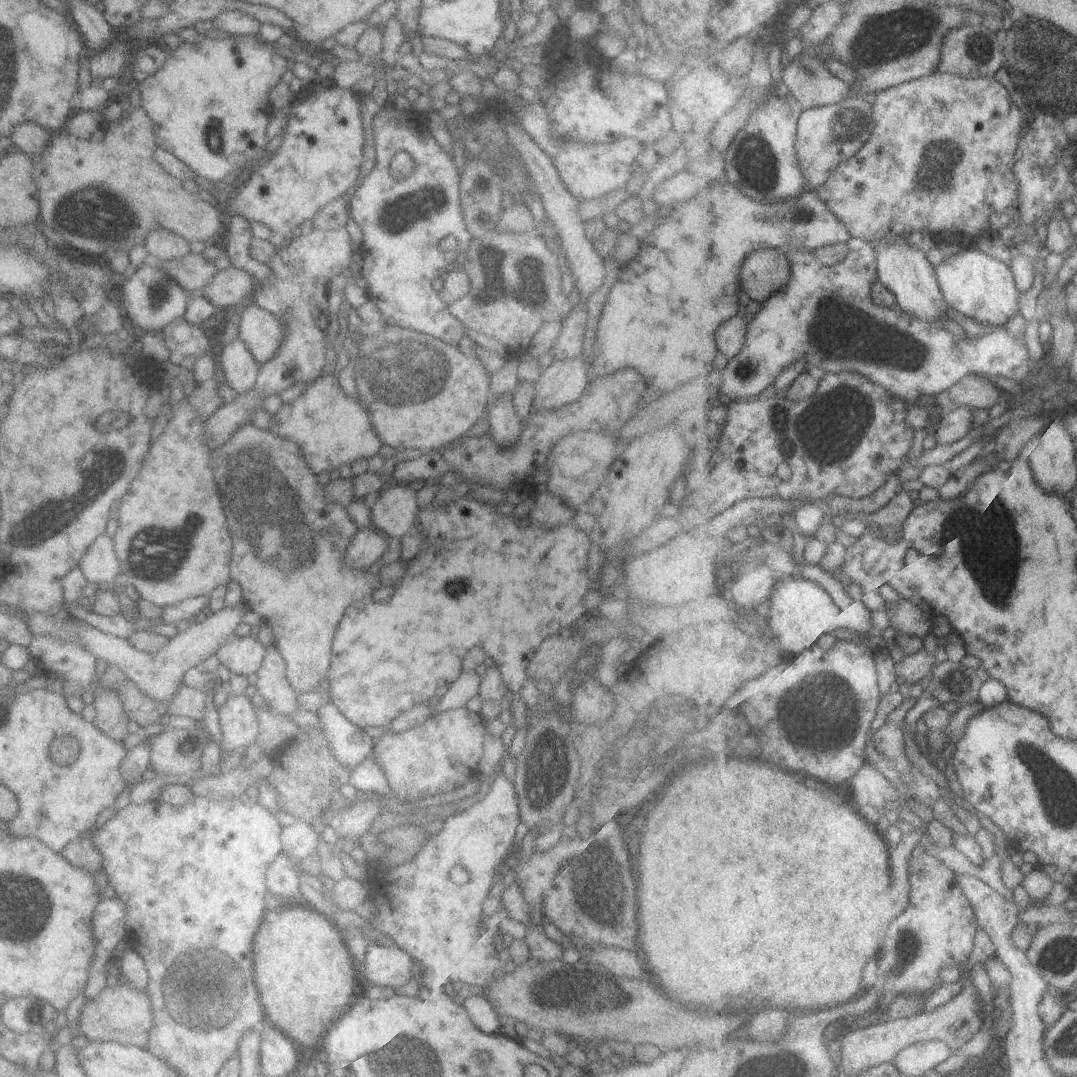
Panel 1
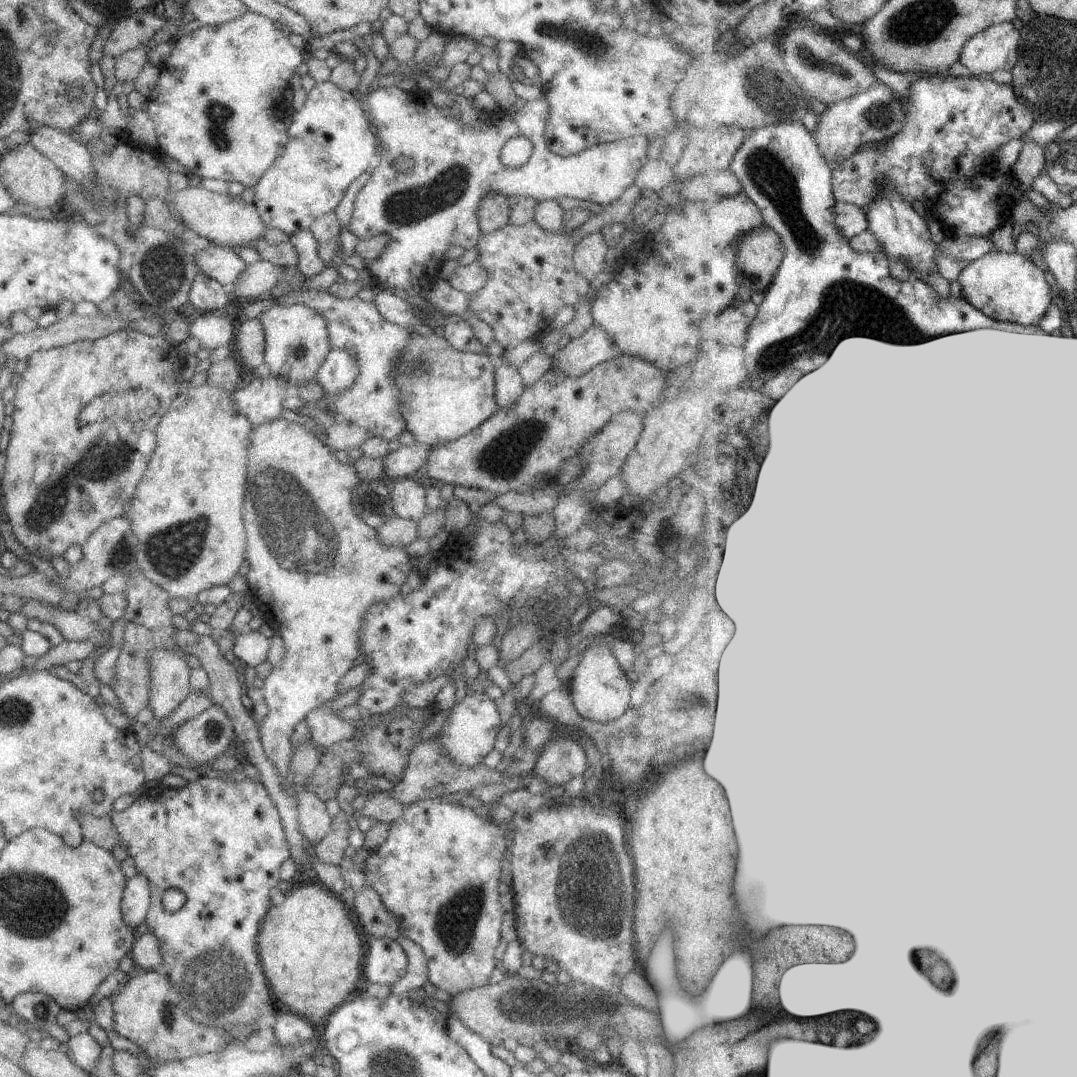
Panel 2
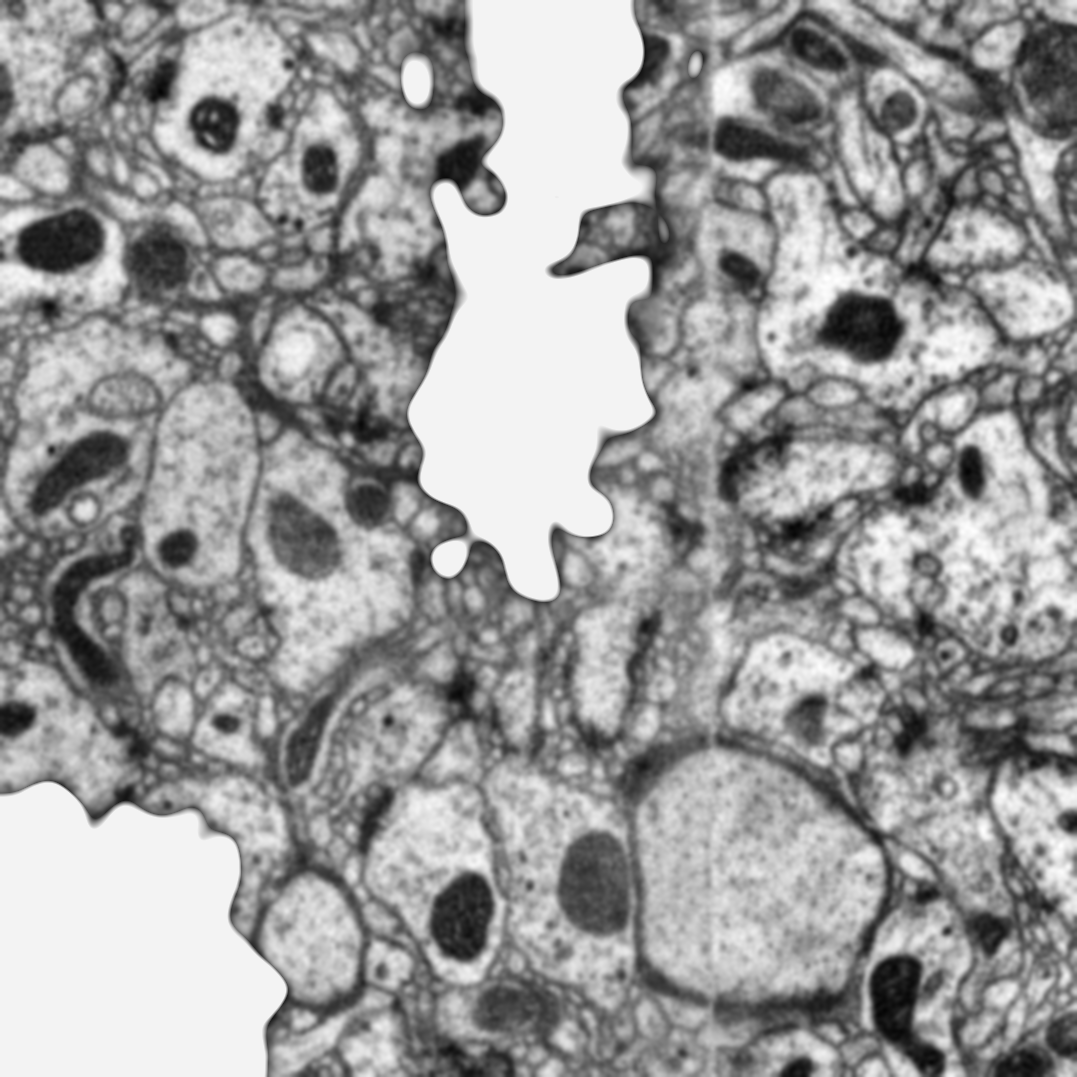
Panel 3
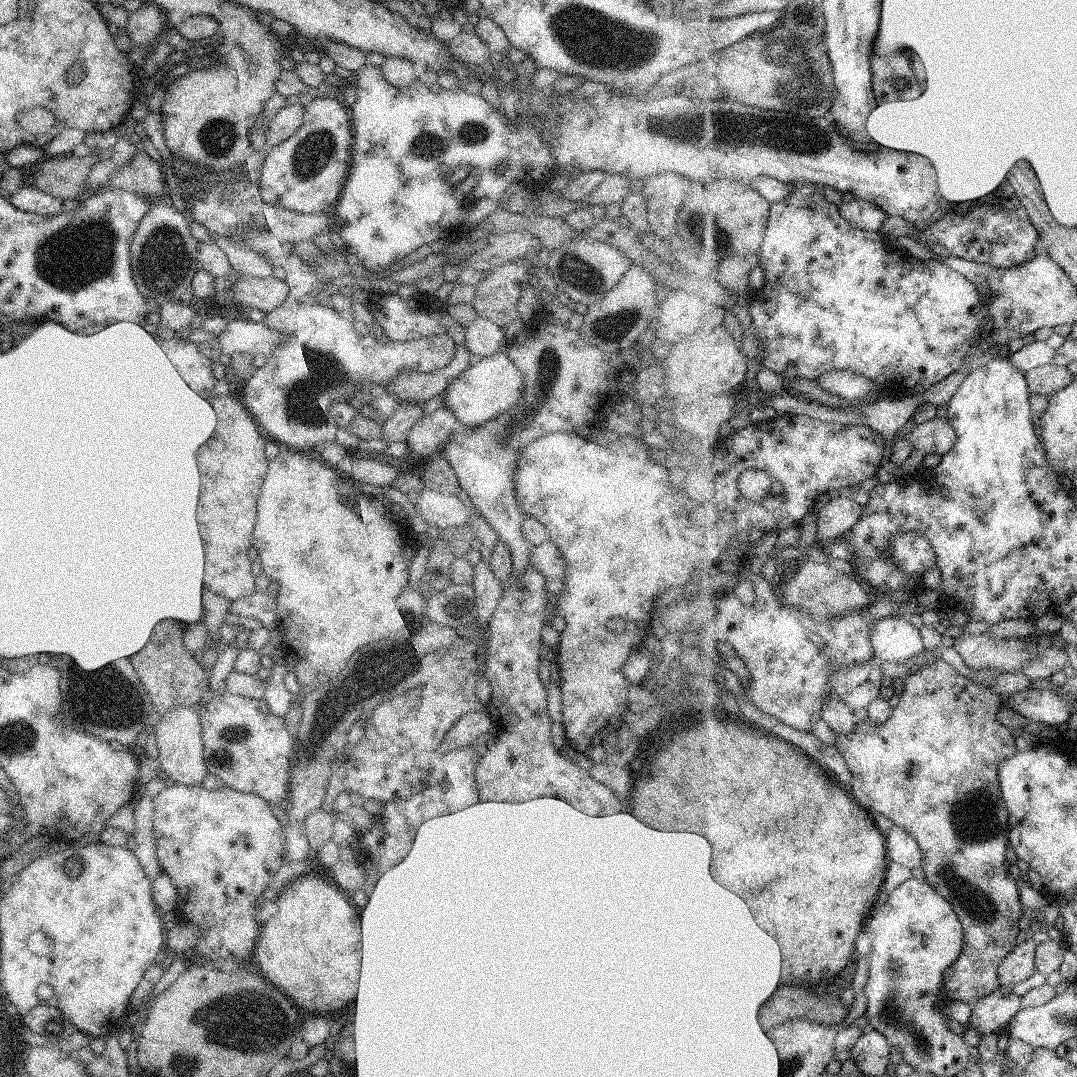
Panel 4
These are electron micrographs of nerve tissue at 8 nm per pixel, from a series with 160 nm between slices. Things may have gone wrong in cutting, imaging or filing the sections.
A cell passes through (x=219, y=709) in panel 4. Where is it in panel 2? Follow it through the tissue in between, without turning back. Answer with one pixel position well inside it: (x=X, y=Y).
(x=200, y=739)

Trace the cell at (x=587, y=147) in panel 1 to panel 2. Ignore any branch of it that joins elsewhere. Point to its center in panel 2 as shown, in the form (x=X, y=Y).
(x=455, y=166)

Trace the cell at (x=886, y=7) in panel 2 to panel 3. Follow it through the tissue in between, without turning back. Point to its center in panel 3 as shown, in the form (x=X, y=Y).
(x=994, y=0)

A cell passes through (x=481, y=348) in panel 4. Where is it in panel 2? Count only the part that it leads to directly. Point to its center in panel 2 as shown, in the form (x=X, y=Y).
(x=508, y=385)

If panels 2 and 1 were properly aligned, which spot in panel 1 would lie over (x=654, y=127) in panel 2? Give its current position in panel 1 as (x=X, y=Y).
(x=645, y=135)

